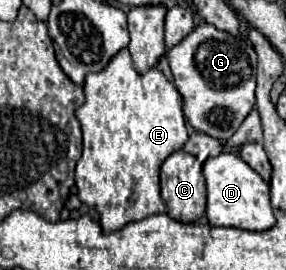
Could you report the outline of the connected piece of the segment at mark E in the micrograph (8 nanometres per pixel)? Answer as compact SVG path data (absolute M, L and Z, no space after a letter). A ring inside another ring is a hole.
M124 48L102 72L86 76L84 94L86 102L76 110L84 134L82 158L76 163L74 172L78 198L100 214L100 226L104 234L120 230L122 226L142 220L150 214L164 214L166 204L160 198L158 178L160 166L170 154L182 150L188 140L188 130L182 114L182 96L178 94L176 86L168 82L158 68L152 68L140 76L132 66L128 48Z

